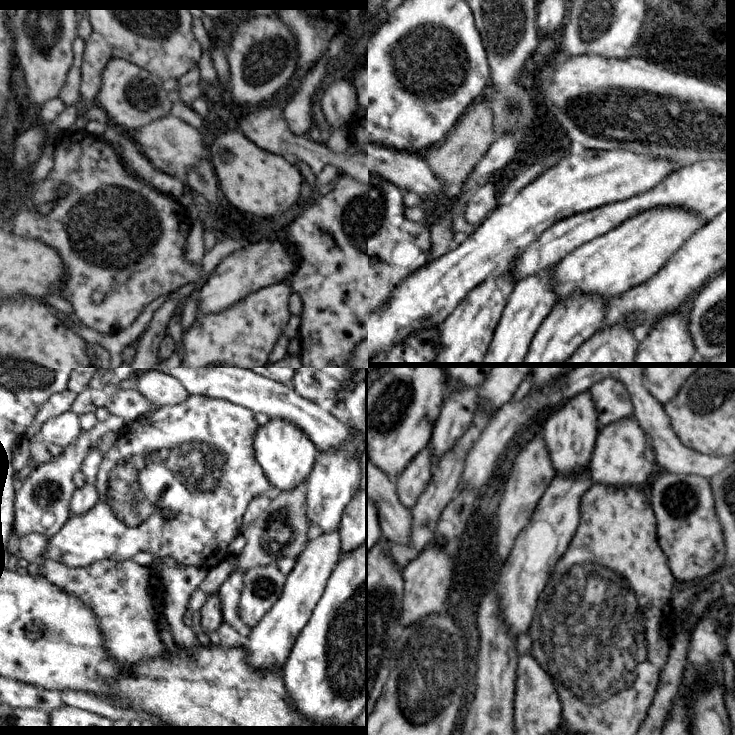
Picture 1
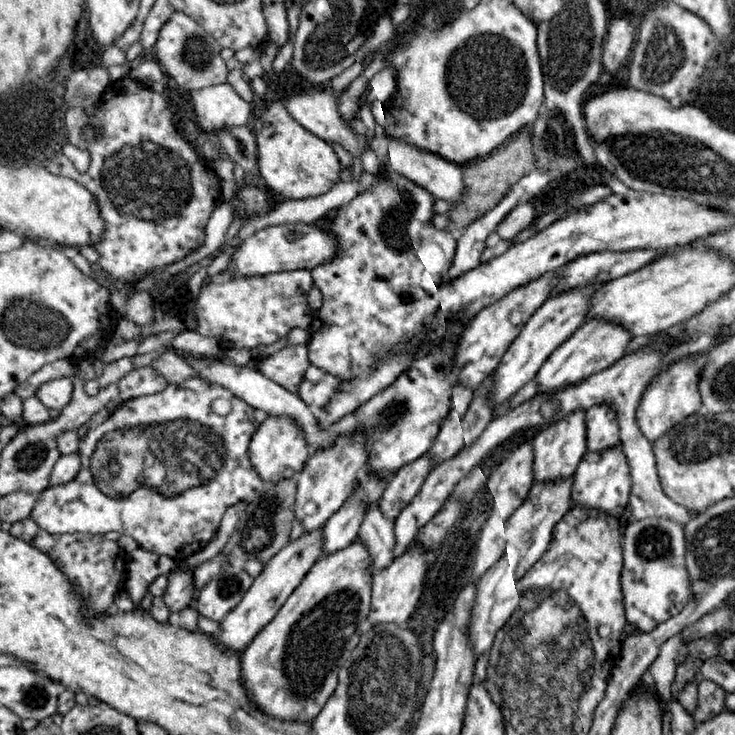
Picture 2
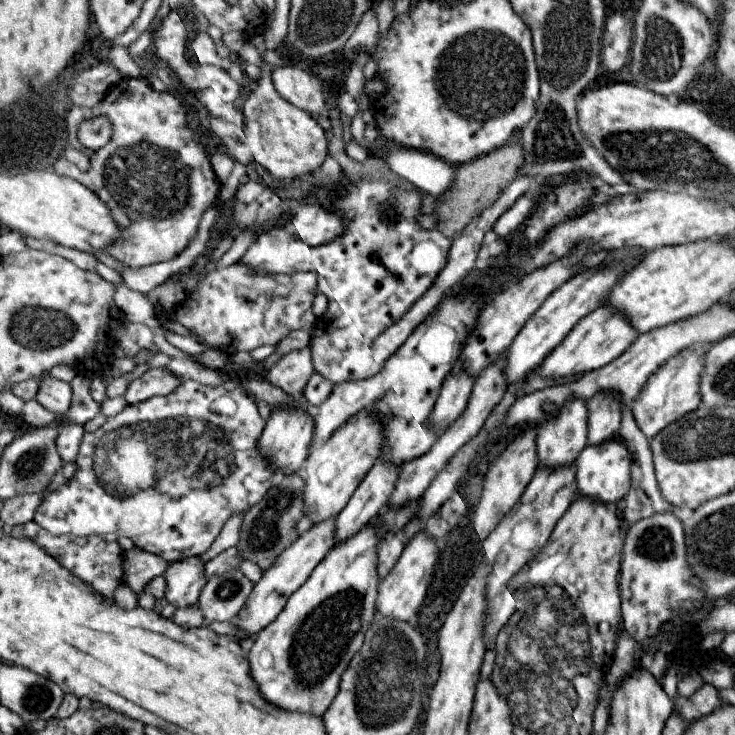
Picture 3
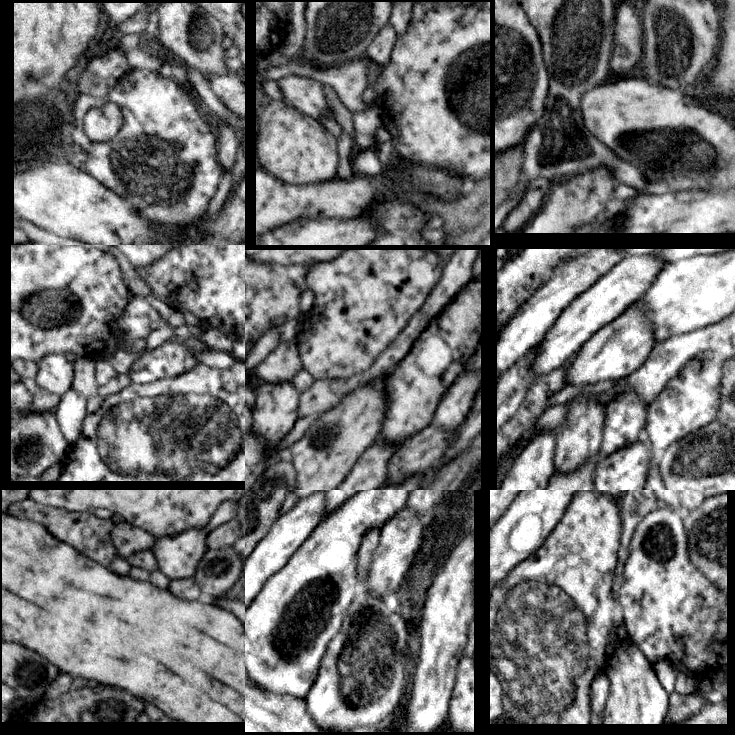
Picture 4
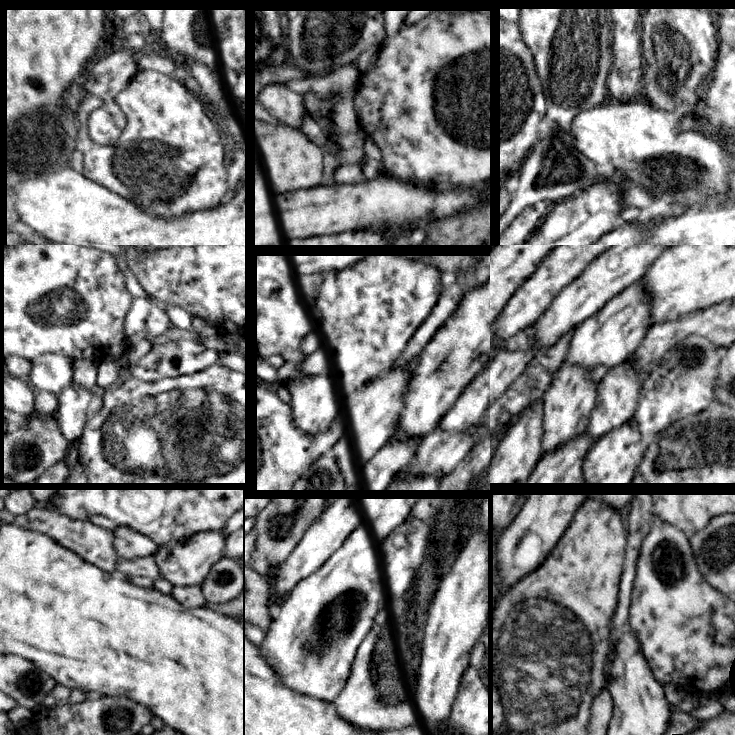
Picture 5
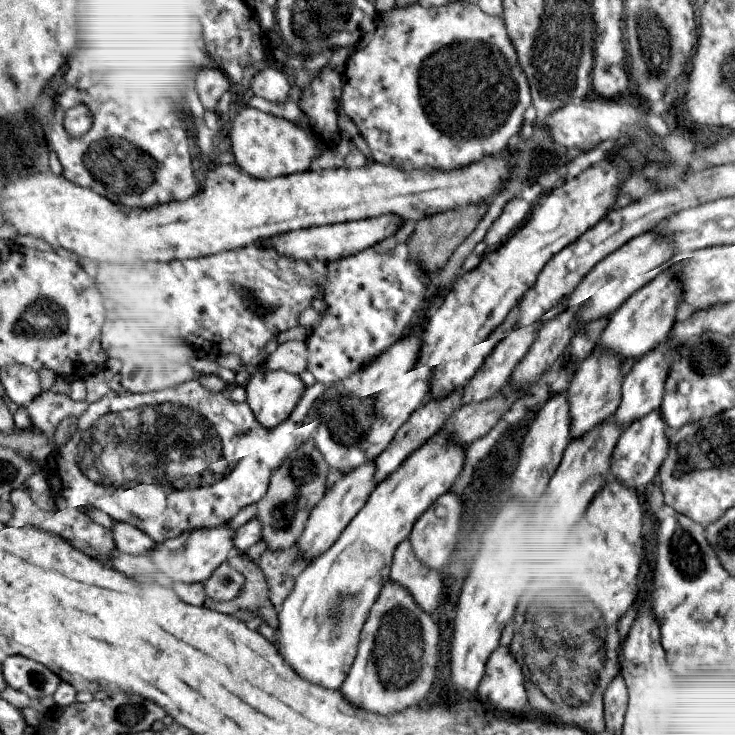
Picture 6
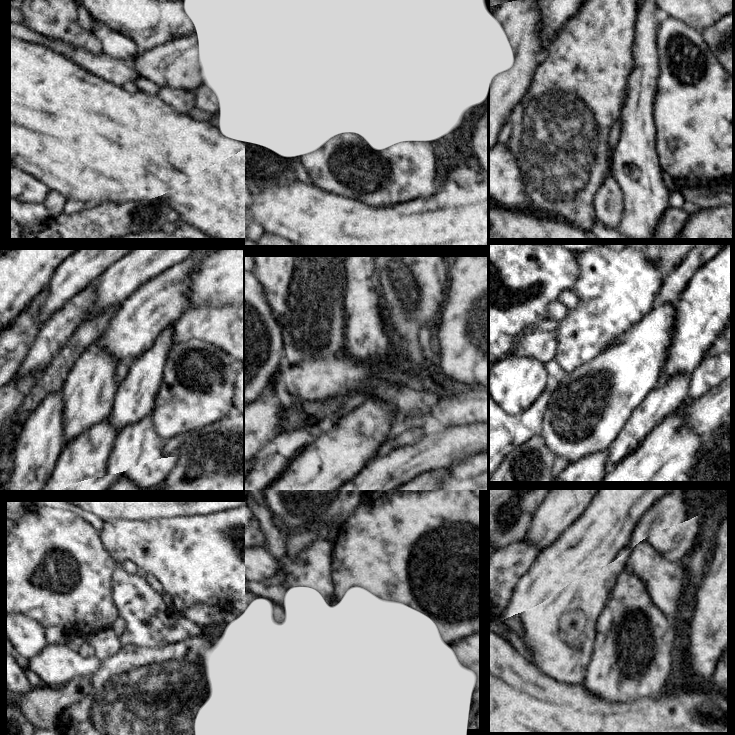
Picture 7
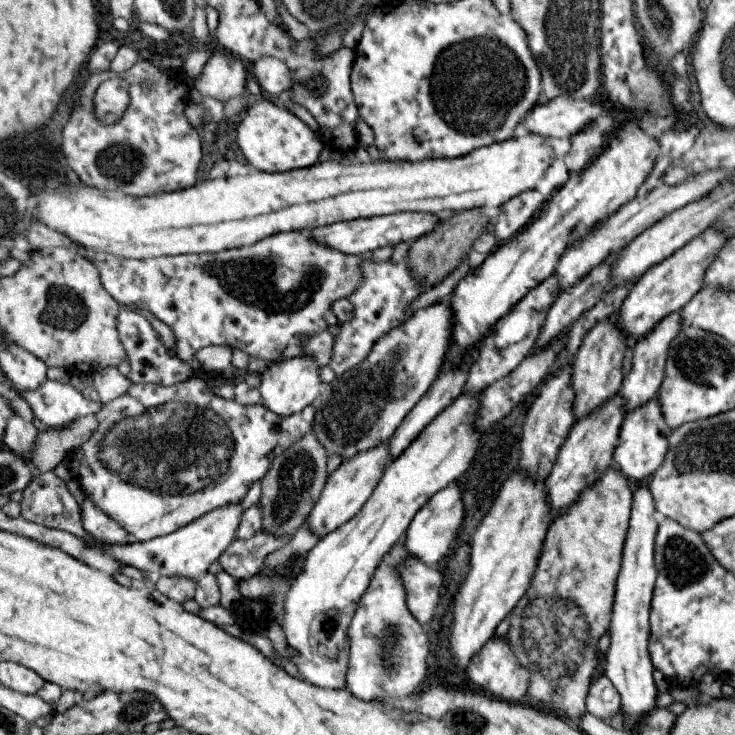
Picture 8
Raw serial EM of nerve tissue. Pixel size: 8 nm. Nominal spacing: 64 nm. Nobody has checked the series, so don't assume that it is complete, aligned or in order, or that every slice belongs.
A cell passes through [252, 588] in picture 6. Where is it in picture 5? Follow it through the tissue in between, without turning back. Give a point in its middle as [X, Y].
[254, 609]

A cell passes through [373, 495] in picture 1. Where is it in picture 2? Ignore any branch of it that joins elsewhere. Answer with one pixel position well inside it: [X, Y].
[378, 534]

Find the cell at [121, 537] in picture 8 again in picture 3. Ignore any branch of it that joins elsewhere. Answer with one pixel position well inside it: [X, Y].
[141, 567]

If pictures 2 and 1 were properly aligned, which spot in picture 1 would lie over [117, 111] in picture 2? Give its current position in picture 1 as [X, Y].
[71, 160]

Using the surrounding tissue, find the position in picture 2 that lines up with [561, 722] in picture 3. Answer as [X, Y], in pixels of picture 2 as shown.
[558, 721]

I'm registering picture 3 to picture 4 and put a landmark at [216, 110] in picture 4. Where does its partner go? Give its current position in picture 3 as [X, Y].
[209, 118]

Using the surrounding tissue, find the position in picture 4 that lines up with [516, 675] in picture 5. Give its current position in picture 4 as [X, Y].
[517, 656]

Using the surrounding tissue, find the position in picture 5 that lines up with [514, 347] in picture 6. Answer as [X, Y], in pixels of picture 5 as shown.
[490, 348]

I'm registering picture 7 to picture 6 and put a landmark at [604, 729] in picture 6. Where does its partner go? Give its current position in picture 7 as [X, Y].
[598, 232]

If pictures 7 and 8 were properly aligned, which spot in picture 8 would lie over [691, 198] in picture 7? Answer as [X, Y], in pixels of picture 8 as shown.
[686, 699]

